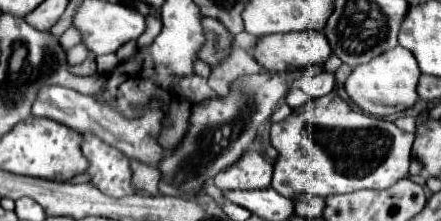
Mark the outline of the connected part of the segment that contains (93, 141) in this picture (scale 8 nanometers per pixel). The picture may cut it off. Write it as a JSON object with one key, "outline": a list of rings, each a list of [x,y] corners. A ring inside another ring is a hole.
{"outline":[[[84,134],[82,152],[90,160],[88,174],[92,176],[92,184],[96,184],[104,194],[114,198],[134,194],[130,186],[132,170],[128,158],[120,150],[108,146],[94,134]]]}

